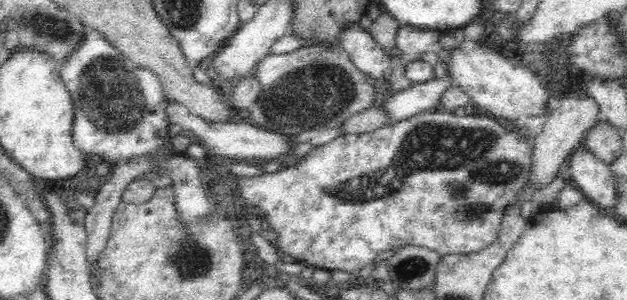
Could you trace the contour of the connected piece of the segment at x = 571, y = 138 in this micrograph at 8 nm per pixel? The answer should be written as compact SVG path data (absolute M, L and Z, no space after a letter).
M567 95L555 101L552 111L543 124L542 132L534 138L535 158L533 159L533 178L531 182L539 186L537 191L545 188L557 178L558 170L567 161L567 156L583 148L585 134L590 132L602 118L600 104L598 104L598 101L592 95L586 95L584 98L582 96Z

